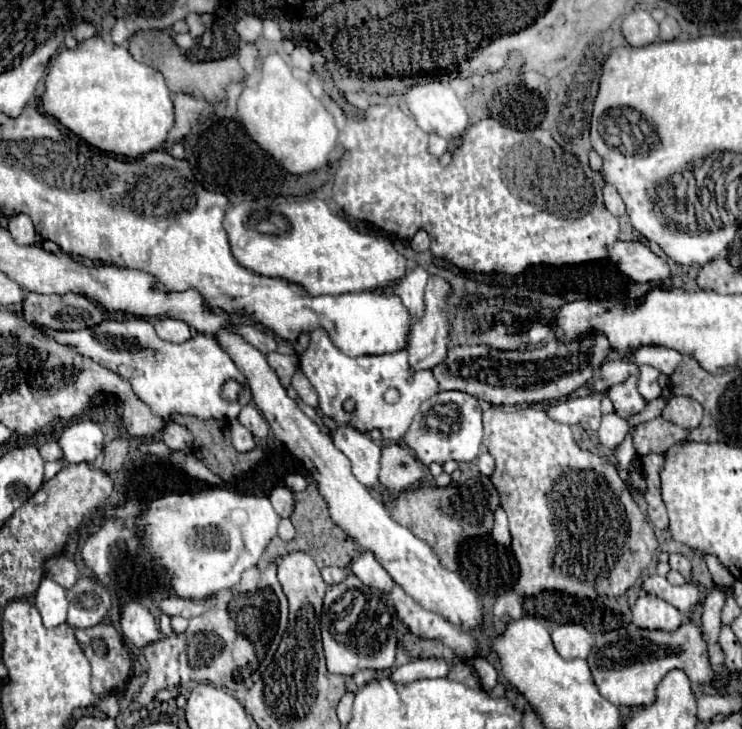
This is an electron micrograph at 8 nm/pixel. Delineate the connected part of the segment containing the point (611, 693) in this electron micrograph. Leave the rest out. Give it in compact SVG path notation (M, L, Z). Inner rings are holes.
M683 623L677 631L649 631L635 625L627 625L597 637L595 647L587 657L593 681L599 693L613 705L641 707L655 701L655 687L671 669L683 669L691 683L709 683L713 671L709 667L707 647L701 637L701 629L695 623Z

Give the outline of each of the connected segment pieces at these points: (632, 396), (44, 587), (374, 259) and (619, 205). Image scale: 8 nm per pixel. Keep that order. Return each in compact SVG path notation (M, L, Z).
M637 375L635 377L627 377L627 381L613 385L609 389L609 399L615 405L615 413L621 417L639 413L645 407L643 397L639 397L639 389L637 389Z
M43 577L35 595L35 605L43 617L45 627L57 627L67 621L65 589L51 577Z
M309 199L299 203L243 201L227 209L223 225L229 235L233 257L239 265L263 277L275 277L295 283L303 287L307 295L341 295L351 291L371 291L377 287L393 285L405 275L405 257L393 249L389 238L377 238L370 233L359 233L351 229L351 225L343 217L331 213L327 203L321 199Z
M605 183L605 187L603 187L603 197L605 197L605 207L607 207L615 217L625 215L625 203L623 203L623 199L619 197L617 189L615 189L611 183Z

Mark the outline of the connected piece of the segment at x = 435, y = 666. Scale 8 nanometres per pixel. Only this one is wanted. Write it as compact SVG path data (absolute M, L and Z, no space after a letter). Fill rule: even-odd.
M429 657L429 659L417 659L417 661L409 661L407 665L397 667L391 673L391 679L397 683L411 683L417 679L429 679L429 677L447 677L447 673L451 671L455 663L453 661L443 661L437 657Z

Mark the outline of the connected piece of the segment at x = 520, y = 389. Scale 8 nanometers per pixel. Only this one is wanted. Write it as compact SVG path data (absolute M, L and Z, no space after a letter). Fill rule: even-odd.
M587 333L571 341L559 337L531 351L495 351L487 345L465 345L453 347L443 363L433 367L435 379L441 391L457 389L471 393L491 405L519 405L519 403L541 403L559 401L569 397L581 387L587 387L595 371L609 361L613 347L607 335Z

